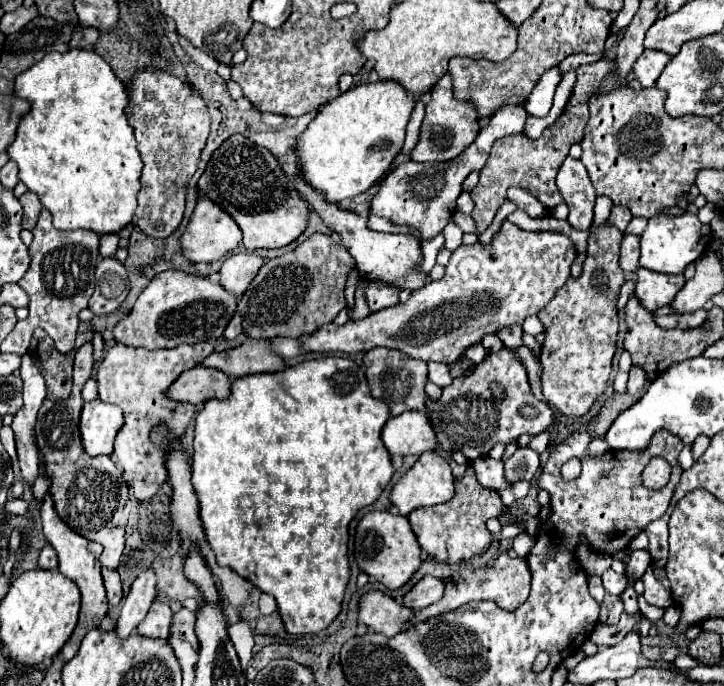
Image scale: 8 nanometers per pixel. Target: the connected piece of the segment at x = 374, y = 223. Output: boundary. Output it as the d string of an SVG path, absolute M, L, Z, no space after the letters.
M372 214L369 215L368 227L378 232L410 234L416 238L420 238L420 232L418 230L394 225L389 219Z

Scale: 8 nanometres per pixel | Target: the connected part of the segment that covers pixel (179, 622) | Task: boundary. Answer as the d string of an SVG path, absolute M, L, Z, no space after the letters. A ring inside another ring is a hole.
M182 607L180 611L174 613L170 631L172 631L172 633L178 633L182 639L186 639L186 641L198 651L198 649L200 649L200 643L198 643L198 637L196 637L194 627L196 627L196 615L194 615L192 611L188 611L188 609Z

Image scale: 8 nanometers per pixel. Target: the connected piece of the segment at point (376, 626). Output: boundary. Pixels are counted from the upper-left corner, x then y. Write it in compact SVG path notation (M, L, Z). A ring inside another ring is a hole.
M370 591L362 597L358 623L392 639L394 635L410 627L412 617L414 611L396 603L392 595L384 591Z

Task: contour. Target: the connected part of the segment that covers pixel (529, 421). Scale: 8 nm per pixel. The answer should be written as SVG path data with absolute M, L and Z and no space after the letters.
M502 349L498 353L488 353L484 363L468 377L458 377L438 401L428 399L426 411L432 419L438 447L446 453L462 451L468 459L478 459L488 455L496 443L512 443L522 433L538 435L552 425L552 409L538 401L530 389L528 373L514 351Z

